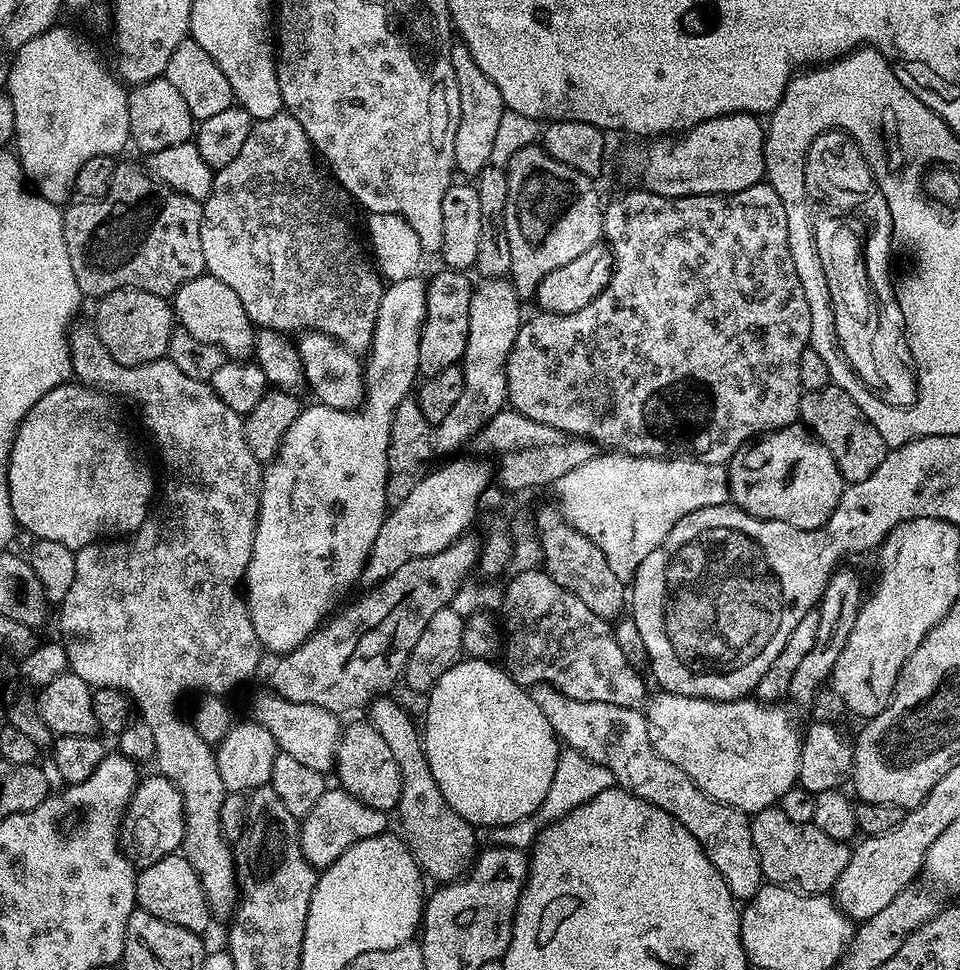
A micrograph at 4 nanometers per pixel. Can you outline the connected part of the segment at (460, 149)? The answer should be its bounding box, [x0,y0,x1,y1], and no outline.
[452,43,506,178]

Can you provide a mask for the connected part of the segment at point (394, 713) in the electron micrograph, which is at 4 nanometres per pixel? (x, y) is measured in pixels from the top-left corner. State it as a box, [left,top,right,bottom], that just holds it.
[366,694,477,882]

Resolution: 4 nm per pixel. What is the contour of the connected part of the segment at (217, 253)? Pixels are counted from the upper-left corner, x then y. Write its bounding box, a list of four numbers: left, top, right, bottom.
[200,110,386,354]

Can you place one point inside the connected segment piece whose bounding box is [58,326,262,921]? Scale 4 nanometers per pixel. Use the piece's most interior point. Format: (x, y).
(161, 612)

